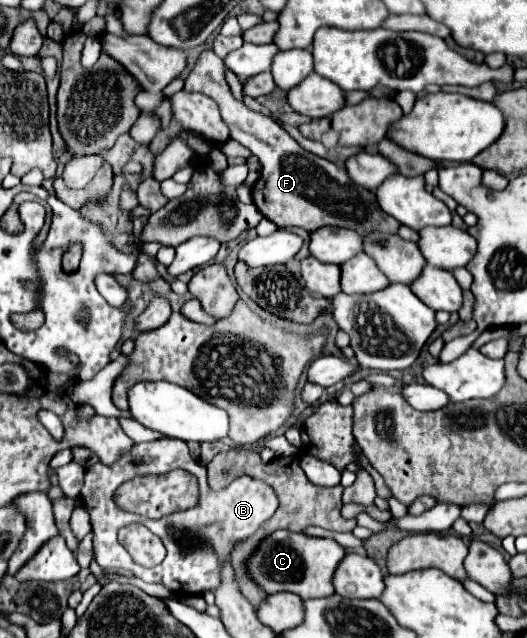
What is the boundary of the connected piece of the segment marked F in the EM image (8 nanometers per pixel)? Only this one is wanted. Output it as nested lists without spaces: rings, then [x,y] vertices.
[[[204,50],[186,76],[184,90],[210,96],[220,106],[220,114],[230,130],[230,138],[258,156],[262,164],[262,176],[252,188],[252,200],[264,218],[272,220],[278,228],[298,226],[308,232],[314,232],[322,226],[340,226],[356,230],[358,234],[370,230],[396,234],[400,226],[398,220],[378,208],[376,196],[372,192],[352,184],[344,168],[312,152],[306,152],[278,122],[264,114],[252,112],[242,102],[238,102],[230,92],[224,72],[224,60],[218,58],[212,50]]]

